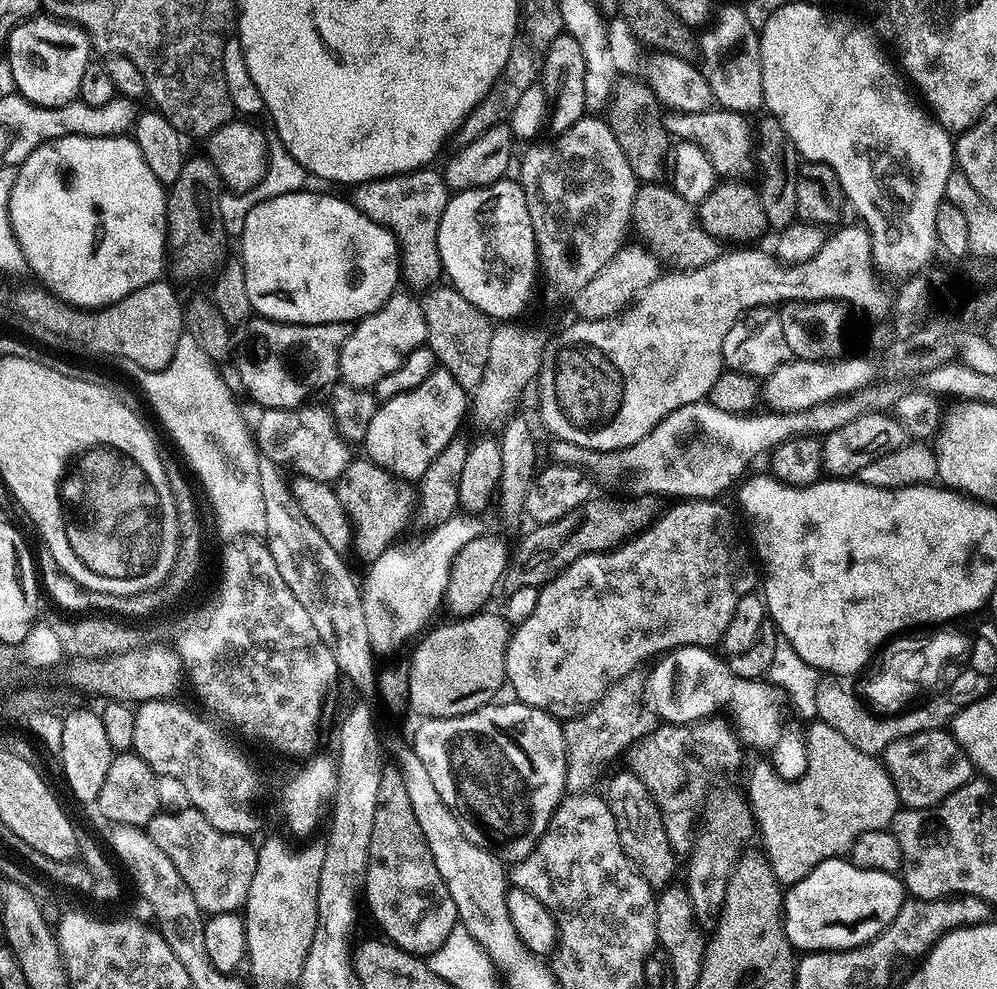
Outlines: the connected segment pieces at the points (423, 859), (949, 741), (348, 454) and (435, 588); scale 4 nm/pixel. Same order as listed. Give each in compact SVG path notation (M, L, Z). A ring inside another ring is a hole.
M396 766L385 767L382 774L362 892L368 895L372 912L384 927L383 935L396 947L418 957L431 956L458 927L456 903L418 824L404 775Z
M939 726L892 740L883 750L882 763L894 782L901 805L910 808L932 808L974 776L972 759L964 753L963 746L951 731L943 732Z
M327 407L266 408L254 420L254 441L259 454L272 459L277 466L289 464L293 473L309 476L323 484L340 479L346 466L354 458L349 441L336 430L336 423Z
M457 514L443 520L437 524L427 534L421 538L417 544L408 544L405 548L393 546L367 565L368 577L362 580L362 610L366 614L366 630L372 643L373 649L377 653L392 652L395 648L400 648L404 640L411 636L419 637L421 632L428 626L428 619L439 610L440 604L445 603L446 593L448 591L448 579L454 558L466 546L466 542L474 542L482 534L480 528L481 517L476 514Z

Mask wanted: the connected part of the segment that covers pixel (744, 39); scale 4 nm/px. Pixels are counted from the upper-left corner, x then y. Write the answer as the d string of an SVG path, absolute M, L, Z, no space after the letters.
M736 4L726 5L698 36L698 67L710 86L713 101L725 110L741 114L749 113L750 108L759 109L764 103L760 34L757 25L752 25L753 17L745 12Z

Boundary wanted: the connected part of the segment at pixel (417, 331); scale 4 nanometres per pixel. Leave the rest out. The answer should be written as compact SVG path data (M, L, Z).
M391 296L380 309L365 316L349 331L340 351L338 376L343 383L355 388L375 389L376 384L386 378L386 374L394 374L394 370L402 366L412 351L425 347L428 338L426 318L422 314L419 299L412 296Z

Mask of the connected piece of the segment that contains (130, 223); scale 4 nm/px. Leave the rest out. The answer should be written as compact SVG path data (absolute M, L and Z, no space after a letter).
M131 135L67 136L34 150L34 154L30 154L30 158L26 158L23 164L19 165L16 181L13 184L13 189L10 190L8 212L10 225L13 226L13 232L17 236L21 250L24 252L31 275L36 275L37 278L35 279L43 287L76 309L105 308L108 304L126 298L132 291L136 291L148 283L154 283L165 275L163 273L166 272L166 264L164 268L164 247L167 249L170 244L166 186L162 182L158 182L158 178L154 178L154 170L150 170L150 166L146 166L146 158L142 158L142 150L138 150L135 139Z

